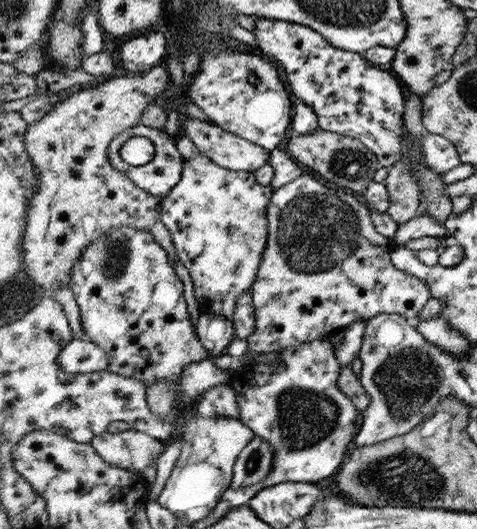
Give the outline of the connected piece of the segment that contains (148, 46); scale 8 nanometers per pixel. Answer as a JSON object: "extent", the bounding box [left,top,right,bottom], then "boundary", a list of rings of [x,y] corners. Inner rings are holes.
{"extent":[120,29,168,74],"boundary":[[[157,29],[135,35],[120,50],[120,66],[135,74],[146,73],[159,66],[159,62],[168,56],[167,50],[167,38]]]}

